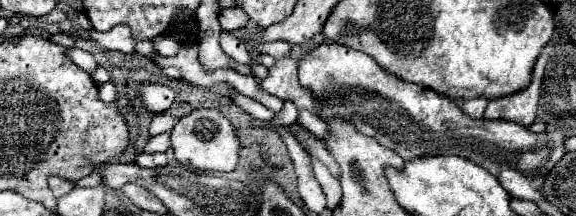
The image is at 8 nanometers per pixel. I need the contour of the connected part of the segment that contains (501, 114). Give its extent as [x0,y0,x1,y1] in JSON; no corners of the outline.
[483,41,555,127]

